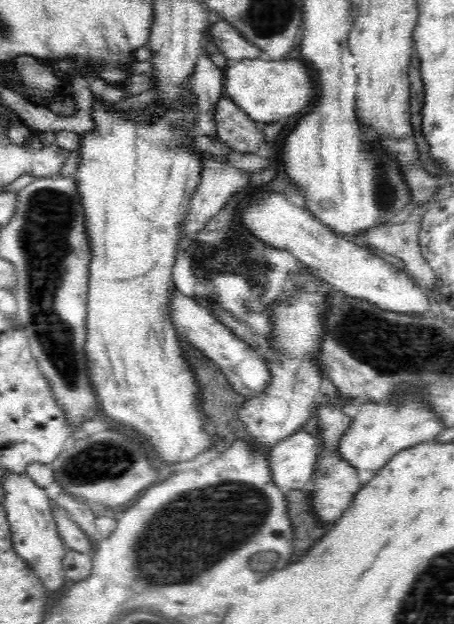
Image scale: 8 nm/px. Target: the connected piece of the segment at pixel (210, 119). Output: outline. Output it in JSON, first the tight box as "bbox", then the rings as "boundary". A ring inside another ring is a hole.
{"bbox":[186,49,224,136],"boundary":[[[202,49],[197,57],[192,75],[186,82],[186,88],[197,95],[196,102],[196,127],[194,134],[211,136],[217,134],[217,123],[215,122],[215,108],[217,102],[223,95],[224,76],[222,68],[219,68]]]}

